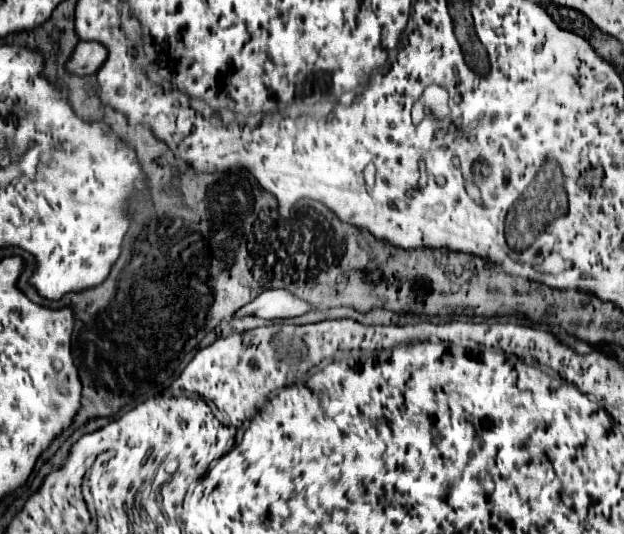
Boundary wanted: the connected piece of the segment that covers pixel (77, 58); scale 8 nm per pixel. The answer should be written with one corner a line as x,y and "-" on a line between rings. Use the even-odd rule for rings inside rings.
80,41
66,67
70,69
70,73
76,73
76,75
92,75
104,65
106,57
108,57
108,49
102,43

